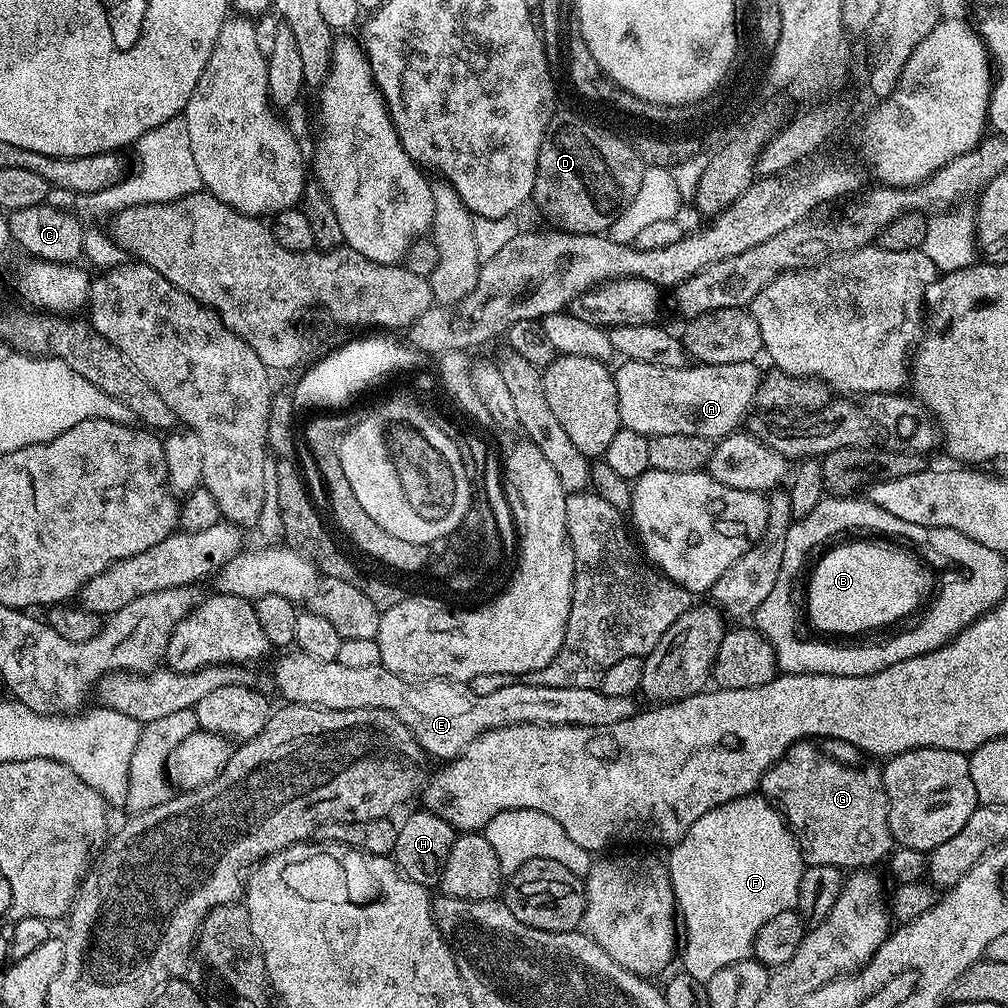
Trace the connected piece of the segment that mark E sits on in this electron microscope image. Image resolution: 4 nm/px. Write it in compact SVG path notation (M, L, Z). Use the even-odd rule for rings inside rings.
M299 650L289 651L276 665L272 668L272 680L276 683L276 688L280 691L281 701L289 704L305 704L311 708L329 708L330 710L354 710L355 708L381 708L390 714L394 714L397 718L407 726L414 734L414 738L418 738L418 742L424 747L429 757L440 759L440 762L451 762L457 756L461 756L470 745L472 745L480 736L486 732L493 732L495 728L509 728L512 724L549 724L550 726L614 726L614 722L622 722L626 718L635 716L638 711L637 702L631 696L623 696L622 698L614 698L602 694L599 687L583 688L582 686L534 686L527 682L510 682L506 686L502 686L502 690L494 690L494 694L474 694L474 690L470 690L467 683L459 680L446 680L443 678L409 678L407 676L399 676L390 670L386 670L383 664L378 663L374 666L361 666L359 670L354 670L351 666L342 666L336 660L330 662L321 662L318 658L310 658L304 652Z

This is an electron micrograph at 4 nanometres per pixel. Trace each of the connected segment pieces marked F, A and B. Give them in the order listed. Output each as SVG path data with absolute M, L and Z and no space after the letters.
M763 795L734 798L702 814L702 818L690 826L688 833L677 844L671 845L669 852L672 853L666 856L666 863L676 899L676 911L682 921L682 968L694 978L706 982L714 978L718 970L749 959L762 926L766 926L766 922L777 914L796 908L798 886L802 882L806 861L784 815Z
M624 360L621 365L614 372L621 425L649 438L658 434L694 434L713 442L723 440L743 425L740 423L747 418L748 411L754 408L762 379L759 363L751 360L730 362L726 366L693 363L682 368L646 366L646 362L633 360Z
M860 539L864 540L858 541L857 544L829 547L829 552L817 562L816 569L808 580L808 616L820 632L871 633L877 628L895 625L911 617L912 604L916 604L920 596L924 596L924 584L928 584L928 580L924 580L926 570L922 564L916 564L915 558L910 554L888 552L888 548L879 548L871 539Z

